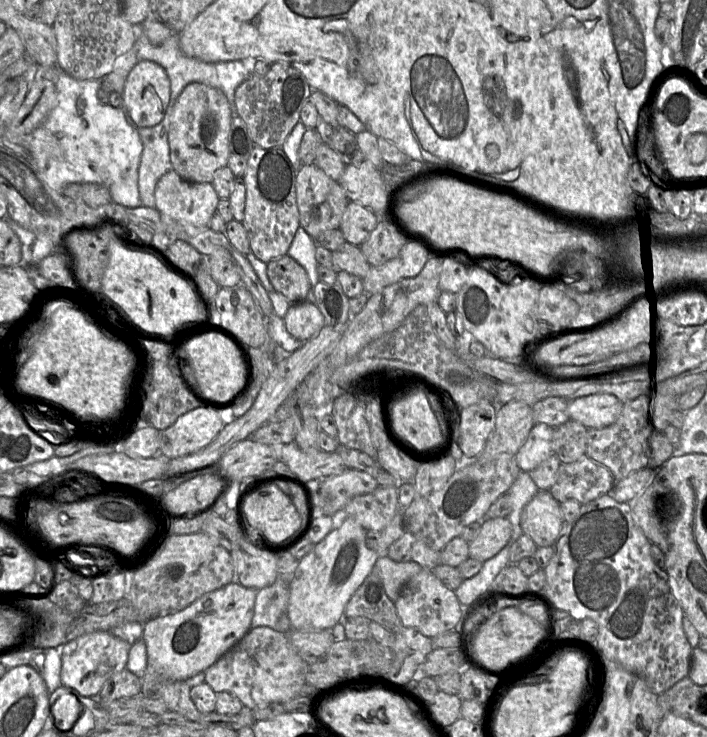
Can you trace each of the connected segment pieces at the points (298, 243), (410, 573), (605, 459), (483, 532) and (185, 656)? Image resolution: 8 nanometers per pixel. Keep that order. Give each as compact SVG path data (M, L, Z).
M300 226L287 253L305 269L309 280L309 293L305 301L313 303L315 303L313 289L320 281L317 274L319 264L315 257L316 246L316 241Z
M380 555L374 565L387 596L395 602L402 587L423 568L416 562L395 562L387 555Z
M647 394L625 402L619 418L603 428L588 428L585 456L606 467L615 480L648 466L653 443L653 411Z
M507 517L485 518L478 535L469 543L469 557L484 563L506 546L511 532L512 525Z
M231 582L209 592L183 610L159 616L143 624L148 663L142 677L142 693L158 695L160 684L168 681L186 681L205 672L231 650L251 629L256 589Z

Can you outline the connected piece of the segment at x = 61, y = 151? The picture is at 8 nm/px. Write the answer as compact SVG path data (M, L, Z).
M61 71L56 83L57 90L57 104L48 115L47 119L30 134L29 150L28 153L37 167L47 185L56 190L61 191L61 188L68 183L98 183L106 185L110 191L112 201L116 204L136 208L143 206L138 189L138 168L140 163L141 154L143 151L143 143L140 139L138 131L135 126L131 126L126 119L125 112L120 108L115 108L111 105L103 105L99 102L97 93L100 89L102 80L77 80L69 74Z

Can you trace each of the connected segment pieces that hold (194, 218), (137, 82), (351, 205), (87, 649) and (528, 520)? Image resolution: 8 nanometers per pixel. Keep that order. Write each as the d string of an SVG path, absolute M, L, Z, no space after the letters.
M174 169L160 177L154 196L160 212L198 227L208 226L220 200L211 183L186 181Z
M140 61L130 71L122 96L125 111L138 128L159 124L170 100L165 69L153 61Z
M349 201L339 228L347 242L360 246L376 228L379 221L380 216L373 211L360 203Z
M94 631L74 638L56 647L60 650L61 684L75 689L79 694L87 697L97 697L104 683L114 674L126 669L129 651L132 645L110 631Z
M539 490L522 510L520 524L537 547L553 546L564 525L559 502L549 491Z

